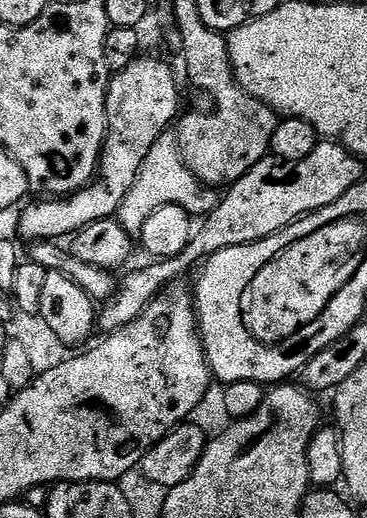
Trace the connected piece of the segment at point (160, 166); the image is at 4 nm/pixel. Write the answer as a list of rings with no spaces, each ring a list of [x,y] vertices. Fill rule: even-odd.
[[[165,132],[158,136],[154,148],[150,148],[150,156],[146,156],[134,180],[134,188],[126,192],[126,200],[122,200],[116,219],[128,229],[129,234],[138,236],[142,232],[142,224],[146,224],[146,220],[150,220],[151,214],[158,212],[158,208],[181,206],[190,215],[206,216],[220,199],[221,195],[213,187],[204,185],[194,172],[188,170],[180,155],[180,144],[176,141],[175,133]]]

